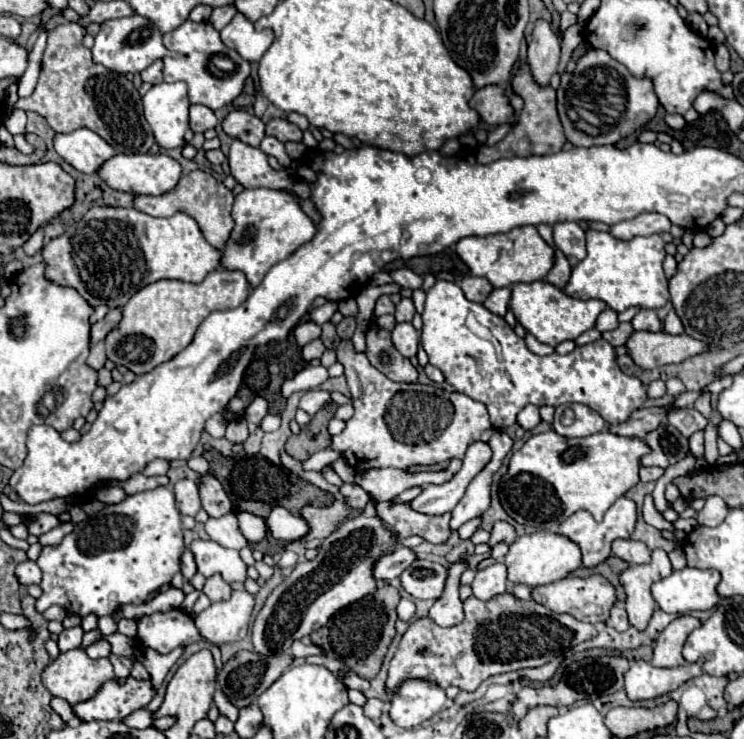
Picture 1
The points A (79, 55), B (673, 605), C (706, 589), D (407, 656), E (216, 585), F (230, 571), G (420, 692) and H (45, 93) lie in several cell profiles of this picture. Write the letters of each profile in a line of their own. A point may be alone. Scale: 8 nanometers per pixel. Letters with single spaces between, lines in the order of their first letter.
A H
B C
D
E
F
G

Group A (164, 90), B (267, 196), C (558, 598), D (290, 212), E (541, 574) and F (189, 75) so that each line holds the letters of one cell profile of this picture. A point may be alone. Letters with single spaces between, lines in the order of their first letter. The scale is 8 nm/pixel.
A
B D
C
E
F

